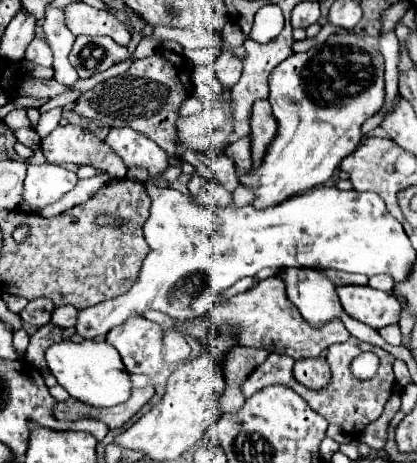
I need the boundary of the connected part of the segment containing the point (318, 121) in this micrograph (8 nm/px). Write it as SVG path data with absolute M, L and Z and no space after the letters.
M352 32L330 34L322 44L312 46L308 52L288 56L270 76L268 100L278 122L278 132L268 146L262 164L240 176L240 184L254 190L254 208L270 208L290 196L324 184L338 164L356 150L362 140L362 124L384 106L384 98L384 60L372 46L364 46L362 40L356 40Z

